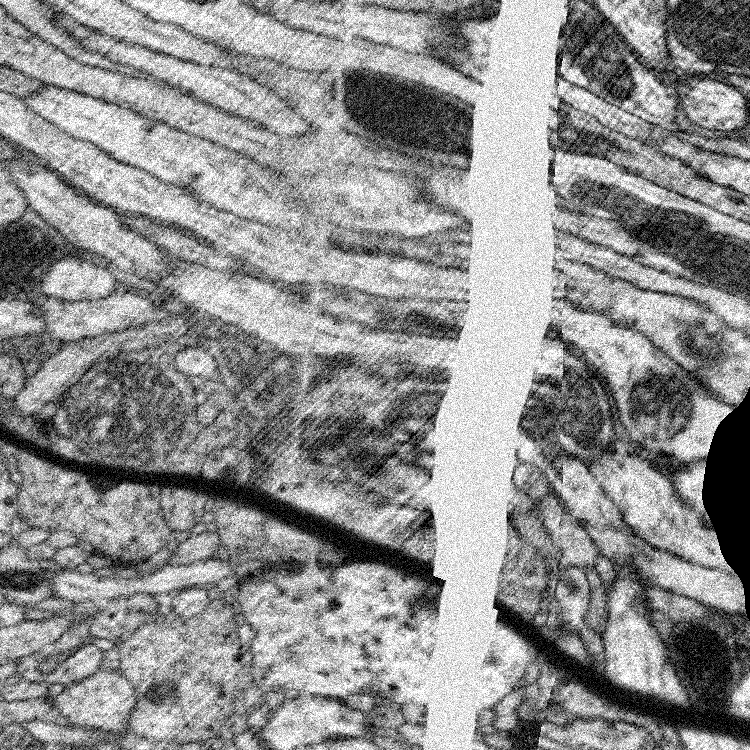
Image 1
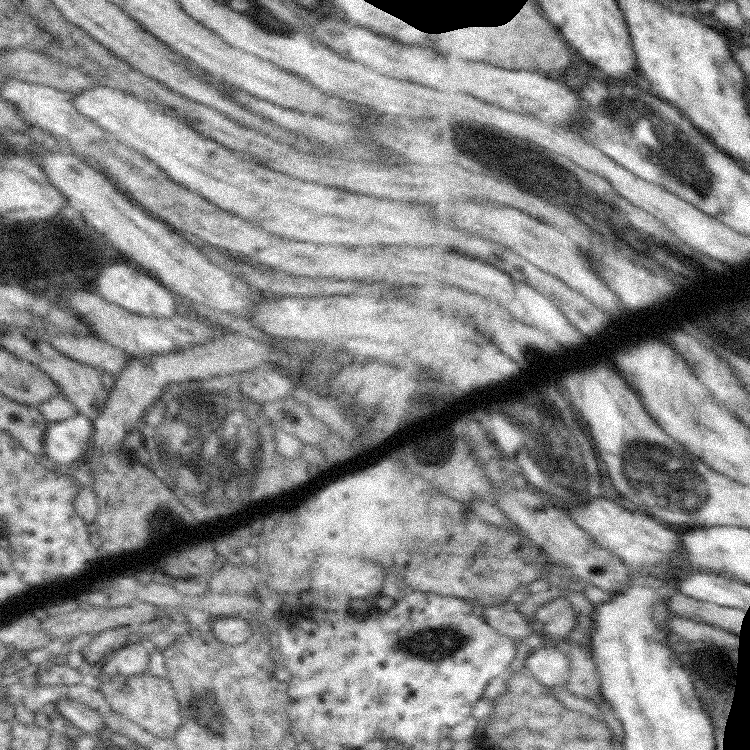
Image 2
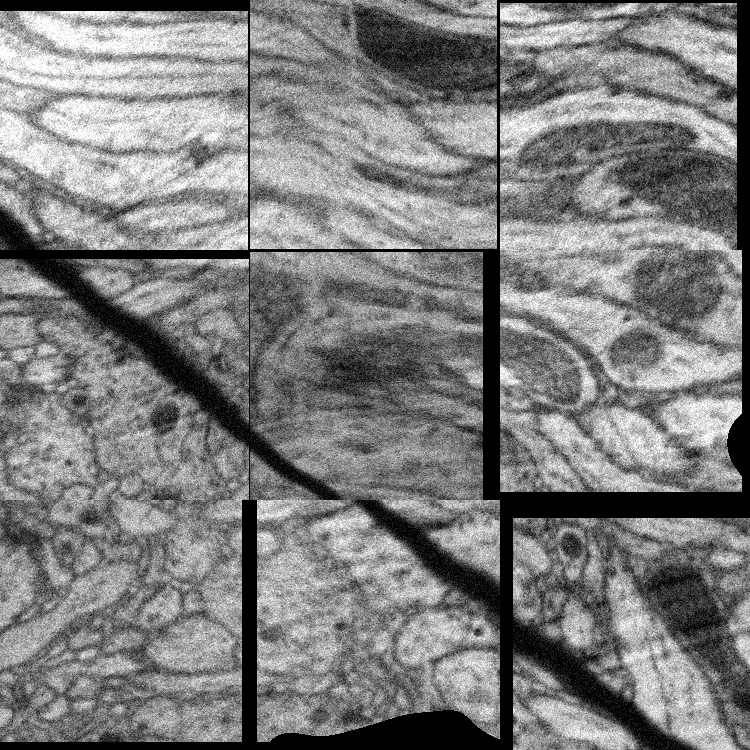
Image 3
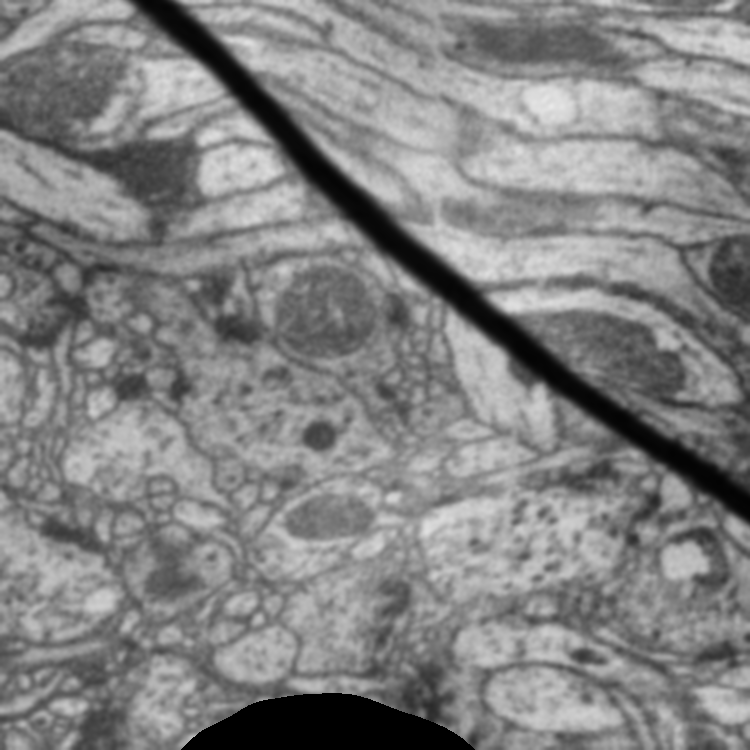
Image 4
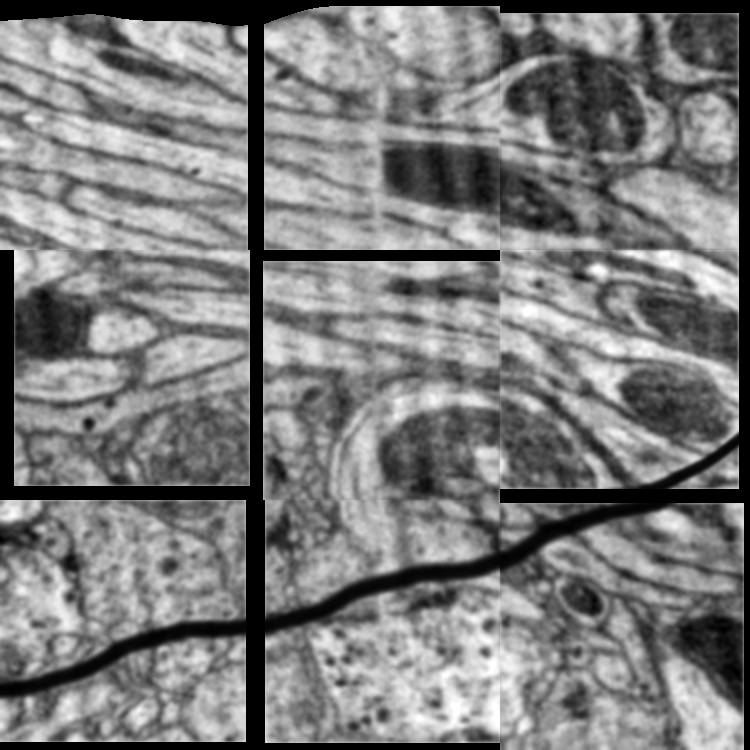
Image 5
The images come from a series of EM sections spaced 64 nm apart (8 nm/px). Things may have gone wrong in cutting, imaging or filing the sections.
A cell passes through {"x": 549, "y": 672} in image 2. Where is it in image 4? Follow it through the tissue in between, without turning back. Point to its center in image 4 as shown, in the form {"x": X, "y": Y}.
{"x": 746, "y": 530}

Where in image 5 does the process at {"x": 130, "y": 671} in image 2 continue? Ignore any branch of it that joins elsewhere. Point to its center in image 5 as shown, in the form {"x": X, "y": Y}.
{"x": 147, "y": 713}

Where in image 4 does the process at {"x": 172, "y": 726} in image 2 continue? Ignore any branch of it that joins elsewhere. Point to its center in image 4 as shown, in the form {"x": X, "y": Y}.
{"x": 267, "y": 657}

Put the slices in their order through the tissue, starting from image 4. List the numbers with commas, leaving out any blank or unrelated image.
4, 5, 3, 1, 2

